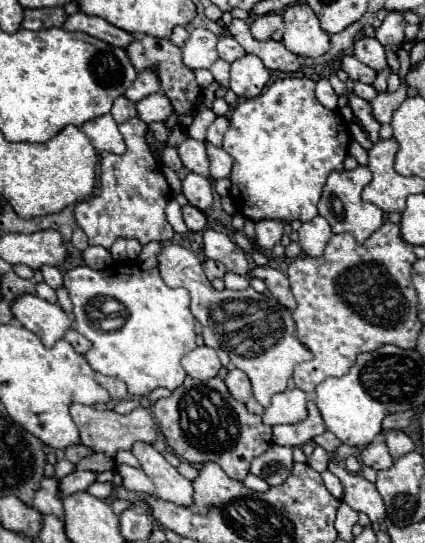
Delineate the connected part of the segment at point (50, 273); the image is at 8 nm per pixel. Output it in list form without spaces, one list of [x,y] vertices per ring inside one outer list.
[[[44,267],[42,269],[42,275],[44,275],[44,281],[52,287],[52,289],[60,289],[64,283],[62,283],[62,273],[56,269],[56,267]]]

